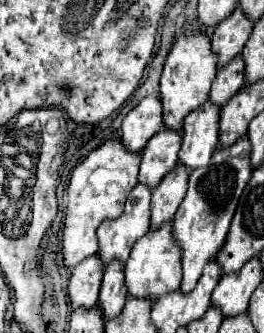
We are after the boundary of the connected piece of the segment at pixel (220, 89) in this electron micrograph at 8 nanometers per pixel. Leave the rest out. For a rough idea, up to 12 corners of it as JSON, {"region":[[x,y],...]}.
{"region":[[241,56],[217,70],[209,102],[223,108],[241,90]]}

